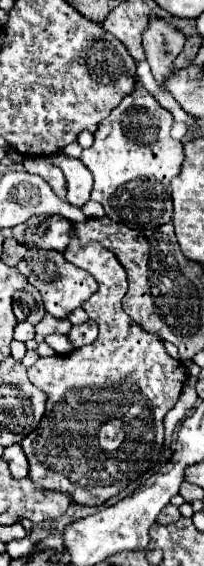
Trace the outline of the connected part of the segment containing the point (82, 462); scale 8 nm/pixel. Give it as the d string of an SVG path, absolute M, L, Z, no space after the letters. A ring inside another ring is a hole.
M72 223L72 241L64 251L64 257L72 265L86 269L98 281L98 291L88 301L84 301L82 309L90 315L90 319L98 323L100 333L94 343L74 349L68 355L40 357L28 369L30 381L48 395L48 401L40 425L30 435L26 435L20 445L30 461L32 481L40 481L44 489L64 489L66 493L72 493L72 497L76 497L76 505L98 507L106 503L110 497L118 495L120 485L126 485L120 483L118 477L132 477L132 481L136 481L138 477L142 477L144 473L148 473L152 467L158 465L158 457L164 445L162 421L164 415L176 405L188 375L184 365L166 353L164 343L158 337L144 333L144 329L140 329L140 325L136 325L124 313L120 301L128 285L126 285L126 273L116 261L116 257L108 253L108 249L104 249L102 245L82 247L76 241L74 225L76 223ZM132 397L136 397L136 419L130 419L126 423L124 417L118 413L118 409L124 407L126 413L128 401Z

